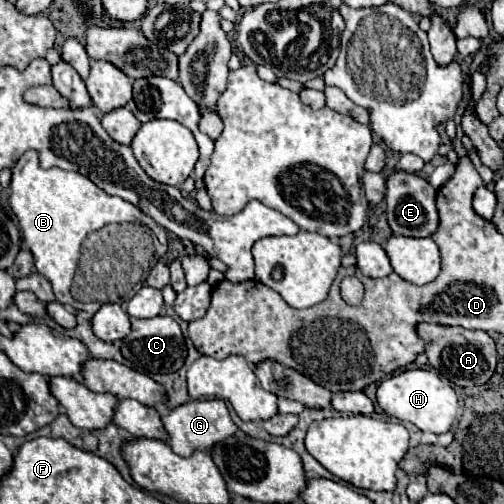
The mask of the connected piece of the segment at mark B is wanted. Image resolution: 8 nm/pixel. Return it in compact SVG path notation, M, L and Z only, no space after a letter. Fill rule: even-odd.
M36 151L24 153L12 169L10 207L16 213L24 245L32 251L34 263L38 261L38 273L42 273L52 283L56 301L62 305L72 307L76 301L100 305L126 303L144 285L154 261L160 261L166 251L164 227L156 225L132 203L106 195L80 173L62 171L58 167L40 169ZM144 225L148 225L152 231L148 231Z

